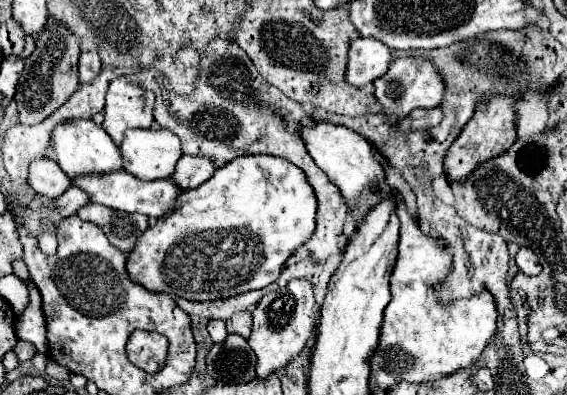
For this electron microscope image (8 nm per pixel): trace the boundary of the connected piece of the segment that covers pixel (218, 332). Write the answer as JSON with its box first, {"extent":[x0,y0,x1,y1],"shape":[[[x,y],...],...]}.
{"extent":[208,319,228,343],"shape":[[[220,319],[210,321],[210,323],[208,323],[208,333],[210,333],[210,337],[212,337],[214,343],[222,343],[222,341],[226,339],[226,335],[228,335],[228,331],[226,331],[226,323],[220,321]]]}

